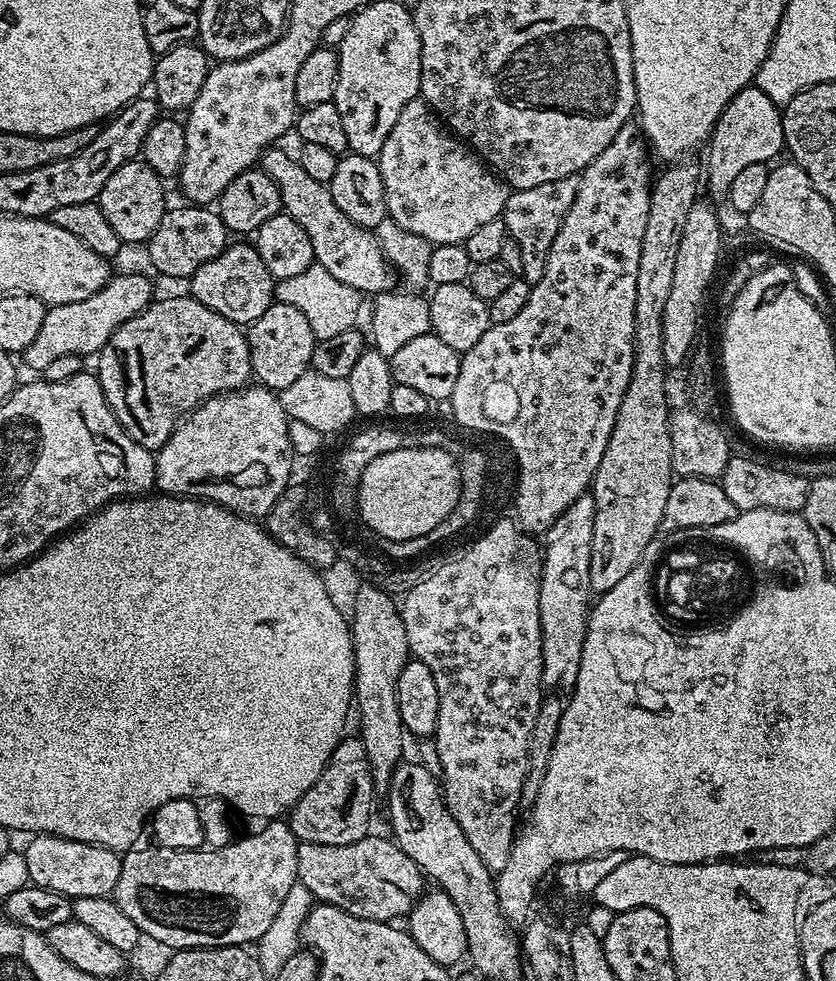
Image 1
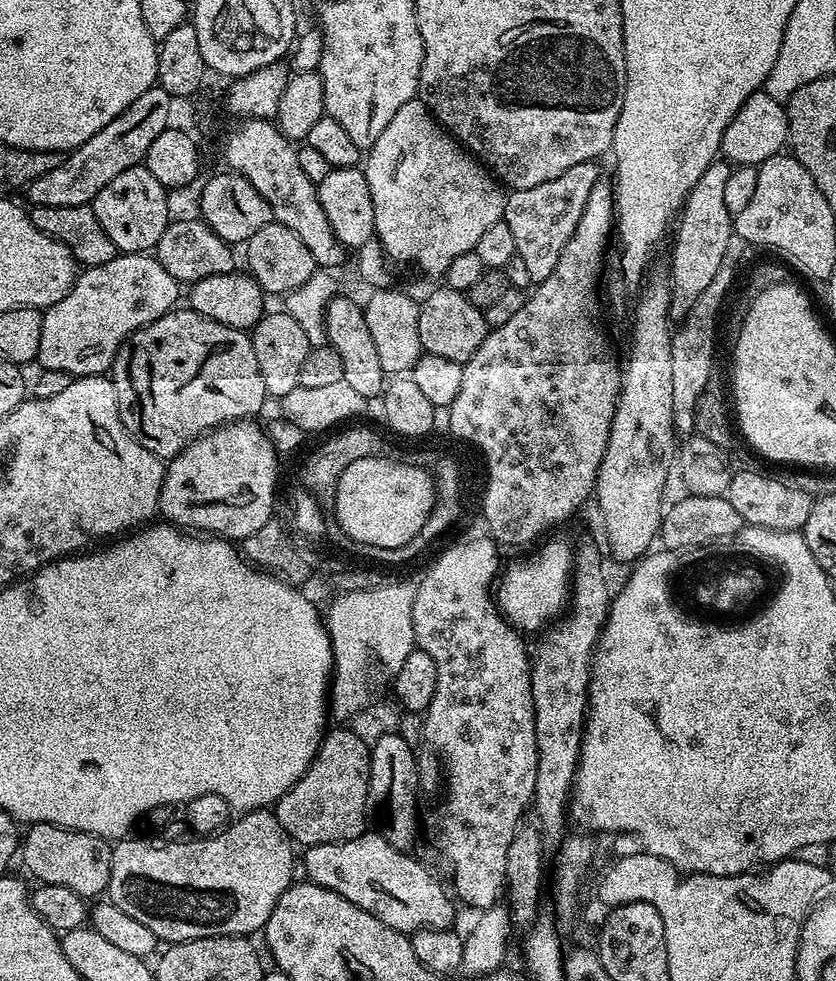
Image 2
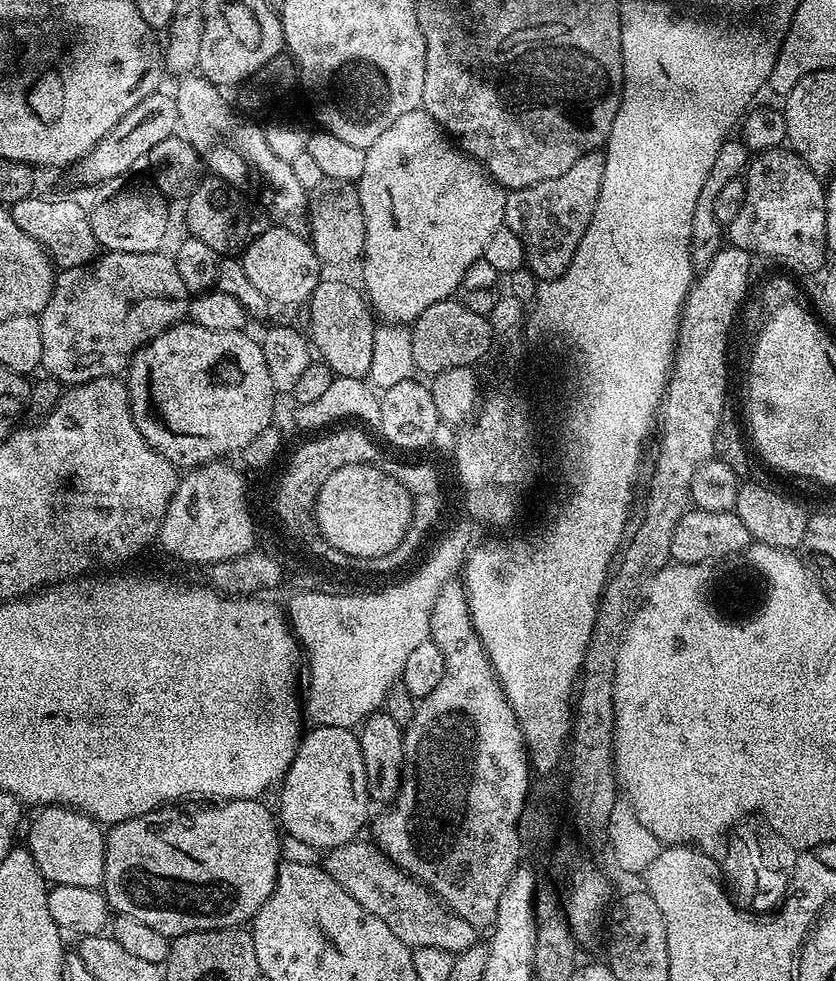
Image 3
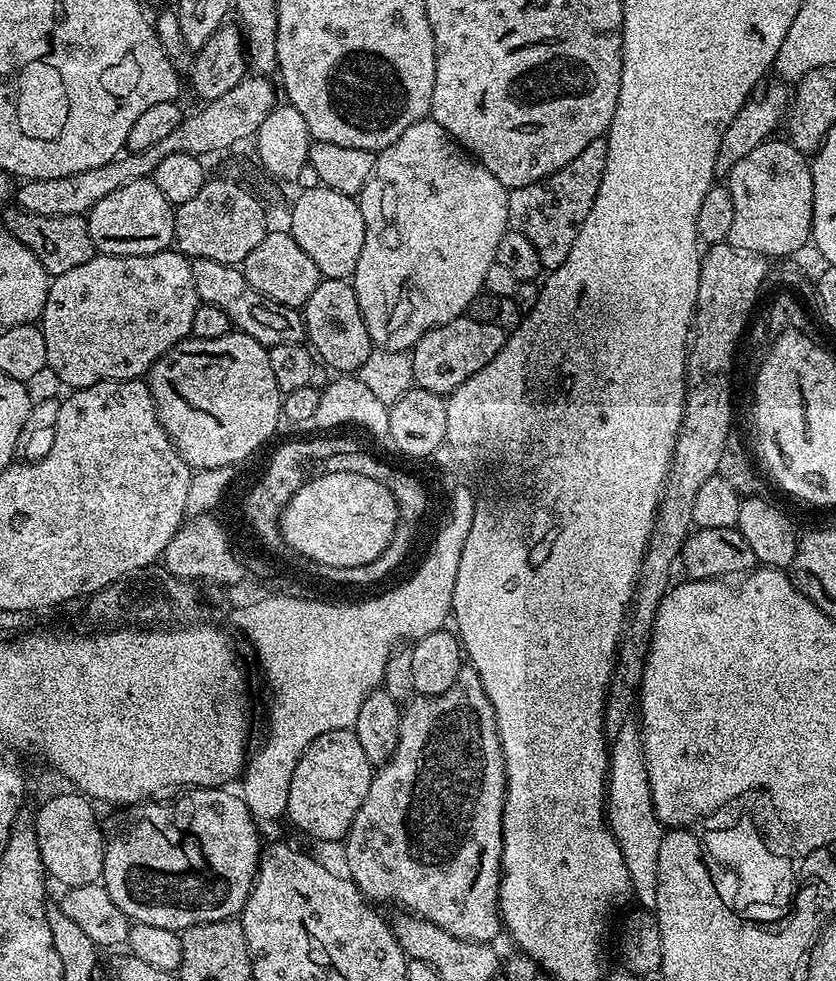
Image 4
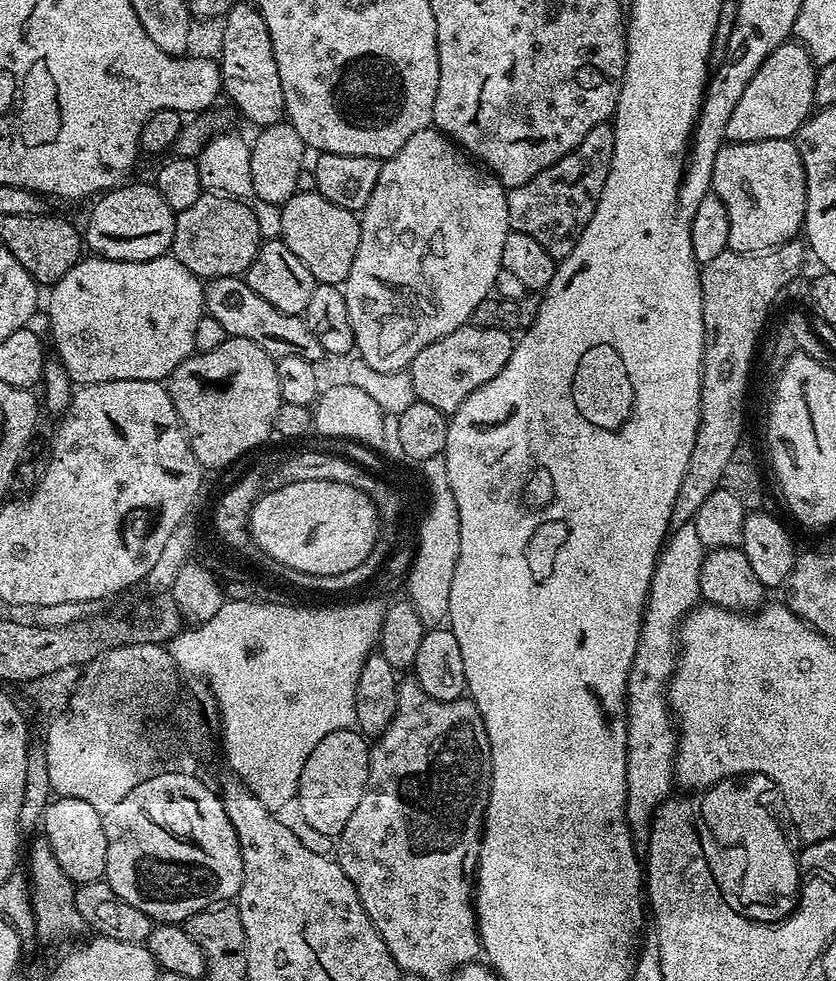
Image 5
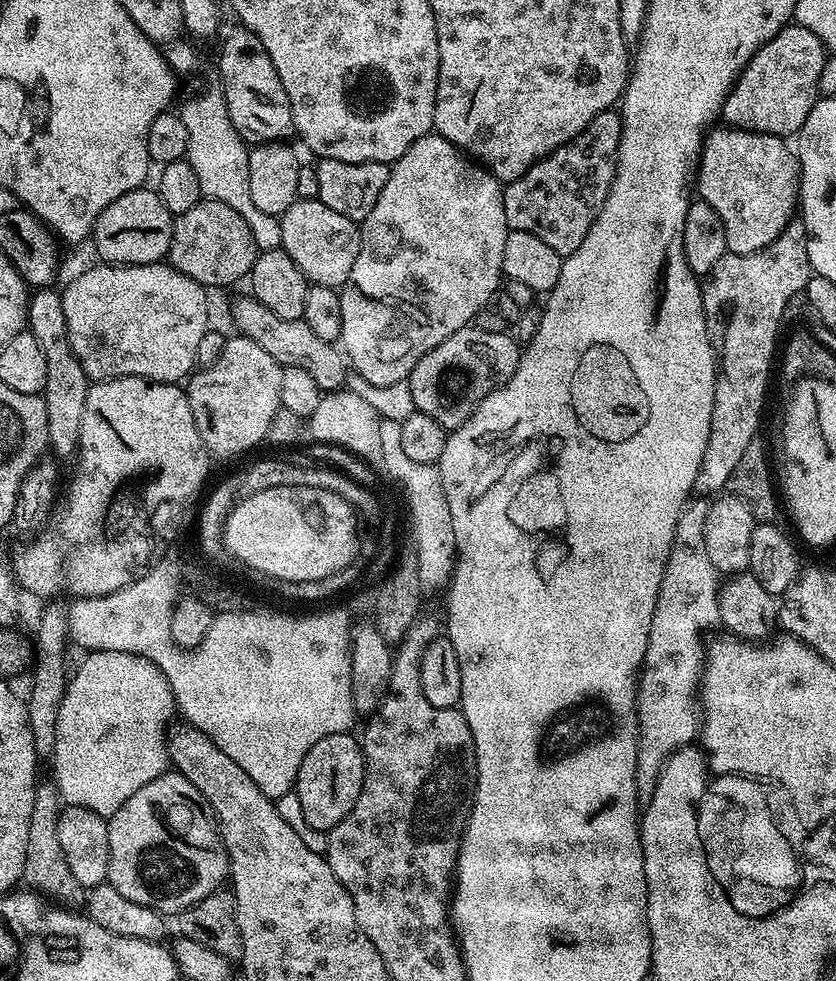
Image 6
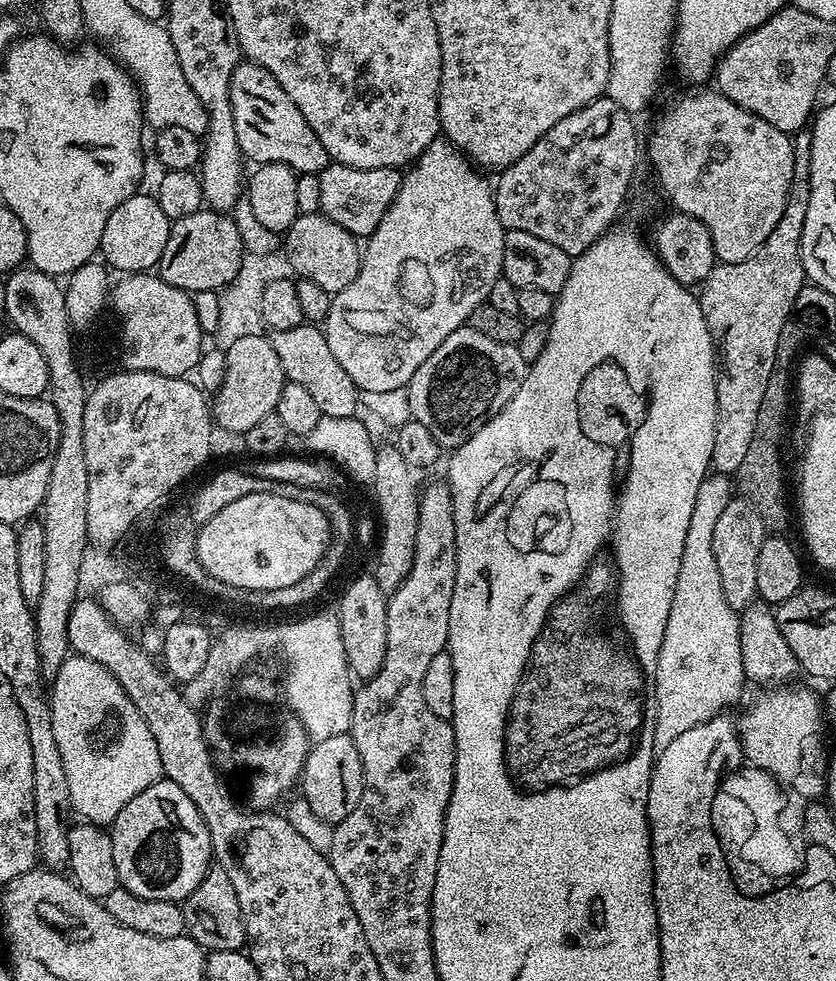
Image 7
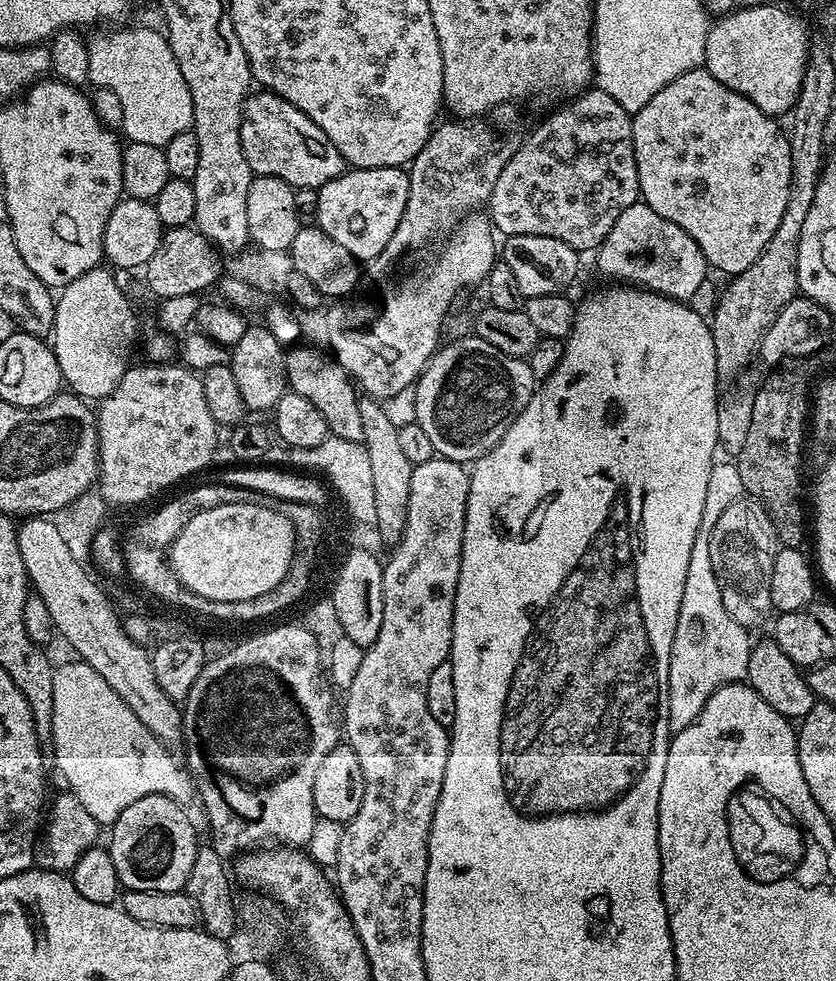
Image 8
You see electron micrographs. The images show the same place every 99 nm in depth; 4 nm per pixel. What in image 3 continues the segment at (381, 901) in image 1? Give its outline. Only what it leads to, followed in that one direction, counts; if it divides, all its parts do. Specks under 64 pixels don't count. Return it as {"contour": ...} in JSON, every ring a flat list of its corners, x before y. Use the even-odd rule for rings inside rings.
{"contour":[[353,842,331,849,322,860,324,871,374,918,382,918,398,938,409,948,441,948,453,954,464,952,477,943,478,930,470,922,458,918,445,908,424,885,407,876,396,863,389,860,375,843]]}

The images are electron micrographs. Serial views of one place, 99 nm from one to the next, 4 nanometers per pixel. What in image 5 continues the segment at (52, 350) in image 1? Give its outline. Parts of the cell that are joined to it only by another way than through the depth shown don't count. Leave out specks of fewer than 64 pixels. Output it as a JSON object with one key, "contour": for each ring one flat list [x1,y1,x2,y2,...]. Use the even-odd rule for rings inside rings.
{"contour":[[95,254,87,258,81,258,74,267,64,275,64,277,51,285,48,296,48,328,52,331,52,344,56,347,55,359,66,366,66,374,70,374,73,385,83,386,86,384,97,384,98,382,118,382,119,380,158,380,167,381,172,371,186,359,187,356,196,352,194,346,194,334,198,330,198,322,206,314,204,306,204,284,201,277,195,276,182,262,178,262,176,257,165,254,153,260,143,260,142,262,126,262,125,260,107,260,104,256]]}

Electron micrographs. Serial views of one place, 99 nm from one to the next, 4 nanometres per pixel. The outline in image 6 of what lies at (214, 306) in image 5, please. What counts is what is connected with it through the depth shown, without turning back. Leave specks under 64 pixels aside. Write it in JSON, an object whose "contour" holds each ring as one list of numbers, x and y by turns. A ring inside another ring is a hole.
{"contour":[[245,298,236,304,236,324,240,327,237,328,239,335,258,342,258,346,262,346,262,350,266,350,266,354,284,368,297,368,310,374,310,378,318,382,321,393,329,394,345,387,345,377,350,368,343,351,333,341,318,338,318,334,306,326,304,319,278,318,278,314,274,314,274,310,266,310,262,302]]}

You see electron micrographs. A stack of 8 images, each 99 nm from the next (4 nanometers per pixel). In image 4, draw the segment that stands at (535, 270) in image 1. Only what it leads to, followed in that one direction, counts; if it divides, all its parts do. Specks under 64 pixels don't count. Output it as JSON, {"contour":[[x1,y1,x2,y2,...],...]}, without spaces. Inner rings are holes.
{"contour":[[607,139,595,140,574,158,574,162,562,166,562,170,530,186,509,191,508,227,523,234,534,245,534,250,538,250,541,269,551,270,566,262,570,246,574,246,574,238,578,238,578,230,582,230,582,222,586,222,586,214,590,214,590,206,594,206,594,198,598,198,607,153]]}

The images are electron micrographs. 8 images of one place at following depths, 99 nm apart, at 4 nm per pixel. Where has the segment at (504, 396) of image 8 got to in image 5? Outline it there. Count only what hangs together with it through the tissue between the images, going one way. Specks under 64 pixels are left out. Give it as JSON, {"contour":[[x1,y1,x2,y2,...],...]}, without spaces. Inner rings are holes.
{"contour":[[465,326,454,330,454,334,446,334,446,338,426,346,426,350,418,350,418,358,414,358,410,366,415,399,445,414,456,412,478,386,486,386,486,382,506,366,513,343,513,333,499,326]]}

